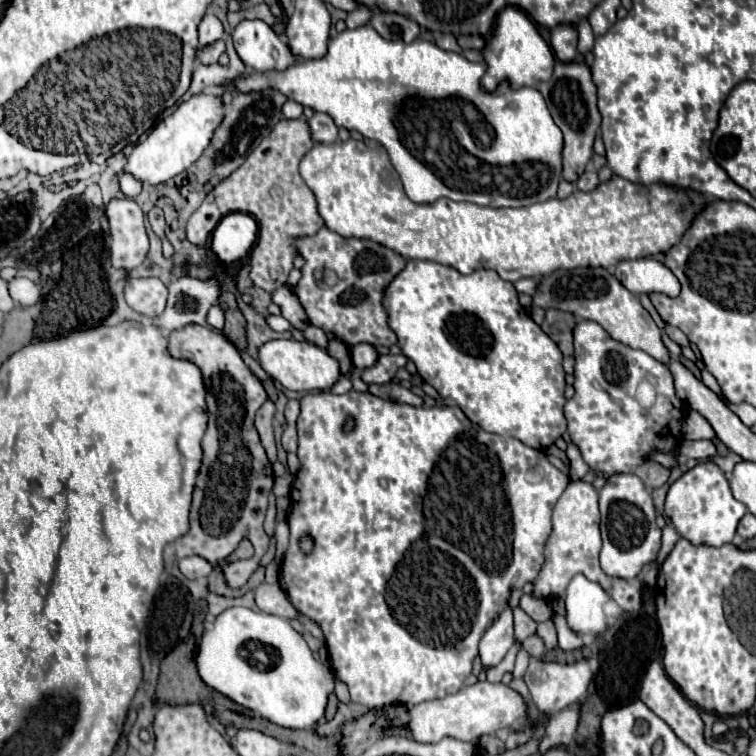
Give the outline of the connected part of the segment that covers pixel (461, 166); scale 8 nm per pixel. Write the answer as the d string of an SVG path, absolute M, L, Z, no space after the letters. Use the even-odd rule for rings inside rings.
M363 25L357 29L345 29L341 31L335 39L329 41L329 51L325 57L321 59L309 59L309 61L299 61L283 71L247 71L243 73L239 79L235 79L233 83L221 85L223 91L239 91L239 93L261 93L265 89L277 89L279 93L283 93L285 97L291 97L293 101L311 107L313 111L323 111L327 115L333 117L333 121L337 123L337 127L345 127L349 131L357 131L361 133L365 139L377 141L381 143L389 157L391 163L395 167L395 171L399 173L405 193L409 195L411 201L415 203L435 203L439 197L447 197L453 201L469 201L475 205L483 205L483 207L525 207L525 205L533 205L533 203L543 203L547 199L553 199L557 195L557 187L559 181L563 181L563 163L561 163L561 153L563 153L563 133L561 129L555 125L545 99L541 97L541 93L533 87L523 87L523 89L509 89L505 83L495 91L495 93L483 93L479 87L479 79L485 73L485 63L471 63L465 57L461 57L459 53L453 51L445 51L439 49L435 43L425 41L425 39L417 39L413 43L403 43L403 41L387 41L383 39L371 25Z

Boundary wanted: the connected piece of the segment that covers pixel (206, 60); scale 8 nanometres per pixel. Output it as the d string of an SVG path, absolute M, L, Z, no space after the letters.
M215 41L211 45L205 45L201 51L199 51L199 61L203 65L211 65L211 63L217 63L219 55L225 51L225 43L223 41Z

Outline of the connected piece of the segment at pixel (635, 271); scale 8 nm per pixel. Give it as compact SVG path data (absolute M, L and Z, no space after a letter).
M627 259L621 261L615 269L615 277L631 291L631 293L665 293L669 297L677 297L681 285L677 277L655 259Z

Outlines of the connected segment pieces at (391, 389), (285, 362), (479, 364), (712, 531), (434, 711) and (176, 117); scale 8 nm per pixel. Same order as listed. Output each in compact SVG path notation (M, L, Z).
M391 381L391 383L385 383L385 385L369 385L369 391L377 397L383 397L383 399L389 399L389 401L397 401L397 403L407 403L407 405L423 405L423 399L417 397L415 393L411 393L409 389L401 387L399 383Z
M273 339L259 347L259 363L275 381L291 391L323 391L341 377L339 363L325 351L305 341L295 339Z
M411 259L385 287L383 307L403 355L417 365L419 375L433 385L443 399L451 399L457 407L461 407L475 425L489 433L511 435L533 449L547 449L565 433L563 355L519 305L513 283L503 281L497 271L477 269L463 275L441 263Z
M705 461L689 469L681 475L667 491L665 499L665 515L671 519L675 531L691 541L693 545L707 545L707 547L721 547L733 543L737 523L747 513L747 507L739 503L729 489L729 483L723 471L713 463Z
M477 681L445 699L433 699L411 707L407 731L419 743L439 743L445 735L473 743L481 735L493 735L503 727L511 727L519 717L525 717L525 703L517 691L503 683Z
M193 95L191 99L183 101L175 113L165 117L145 141L135 145L131 155L127 157L121 173L131 173L141 183L159 185L169 181L171 177L183 173L189 165L193 165L203 149L209 145L213 131L217 129L217 123L223 119L221 109L221 97L217 95Z

